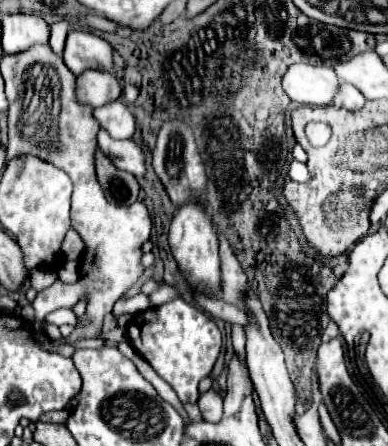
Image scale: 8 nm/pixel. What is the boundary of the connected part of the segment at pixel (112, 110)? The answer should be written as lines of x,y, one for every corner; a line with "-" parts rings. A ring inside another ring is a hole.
112,101
100,109
94,109
94,117
114,139
130,139
136,131
136,117
122,101

